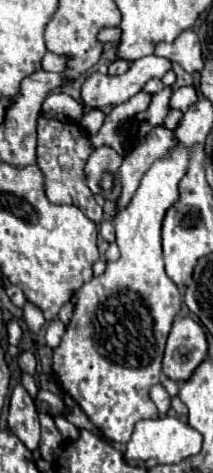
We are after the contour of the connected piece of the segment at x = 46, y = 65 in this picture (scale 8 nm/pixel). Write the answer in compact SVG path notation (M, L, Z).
M47 52L45 56L43 56L43 60L41 60L41 66L43 66L43 70L47 70L47 72L61 72L61 70L65 70L65 58L63 56L57 56L57 54L53 54L53 52Z

